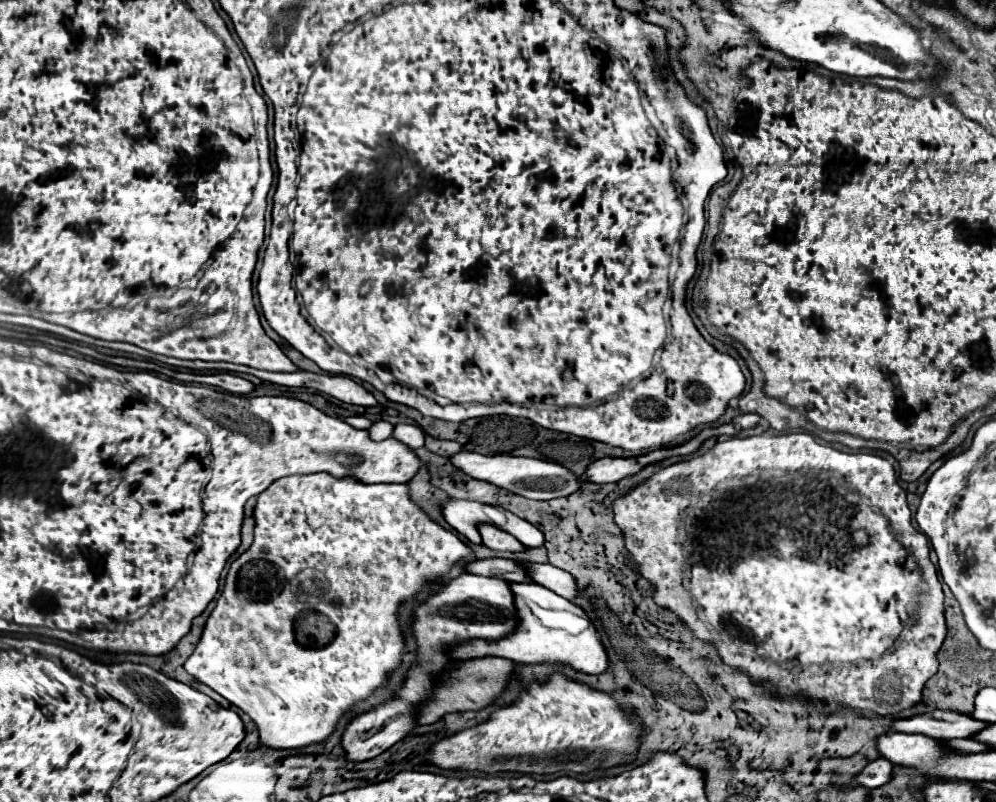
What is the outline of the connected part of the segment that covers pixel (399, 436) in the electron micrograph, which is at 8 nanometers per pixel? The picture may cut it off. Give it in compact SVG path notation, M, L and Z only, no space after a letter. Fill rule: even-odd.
M401 423L401 425L395 427L393 437L395 437L397 441L405 443L405 445L411 447L411 449L419 449L419 447L423 447L423 437L425 437L425 435L423 435L423 431L421 431L417 425Z

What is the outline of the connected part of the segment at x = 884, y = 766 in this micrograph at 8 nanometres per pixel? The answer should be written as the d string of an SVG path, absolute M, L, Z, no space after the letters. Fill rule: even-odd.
M875 759L867 767L869 767L867 775L871 775L867 779L881 779L881 783L887 783L891 773L893 773L893 765L887 759Z

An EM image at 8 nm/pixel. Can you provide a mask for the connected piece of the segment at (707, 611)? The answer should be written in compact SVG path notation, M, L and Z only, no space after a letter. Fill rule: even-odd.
M807 433L731 437L717 443L705 455L661 469L643 485L617 499L613 511L615 523L625 535L631 563L655 585L655 603L687 621L695 637L699 637L697 611L701 611L709 625L725 631L721 635L727 639L715 629L707 633L707 637L715 637L709 641L717 645L723 661L747 669L753 679L765 683L769 693L803 693L827 701L831 709L843 703L857 711L865 709L883 717L891 717L921 701L923 685L939 667L935 655L945 639L943 591L937 569L929 559L927 537L913 527L905 491L899 487L895 469L888 460L872 454L838 451L829 444L816 442ZM911 611L915 619L913 629L903 631L903 623L911 619Z

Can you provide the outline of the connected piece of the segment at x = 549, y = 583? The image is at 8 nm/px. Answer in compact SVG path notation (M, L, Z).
M521 561L521 563L529 569L529 575L533 577L535 583L555 591L557 595L561 595L569 601L575 601L579 597L579 587L577 587L575 579L571 577L571 573L565 573L563 569L557 569L549 563L545 563L545 565L527 563L527 561Z

